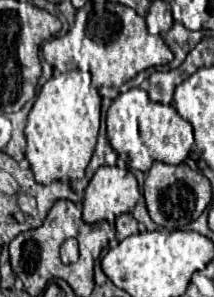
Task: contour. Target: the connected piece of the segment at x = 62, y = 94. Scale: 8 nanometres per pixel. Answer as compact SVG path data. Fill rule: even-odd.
M72 70L50 78L36 96L36 102L28 114L26 124L26 160L34 172L38 184L50 184L54 180L78 180L84 178L86 166L94 154L100 128L100 94L92 88L90 74Z

